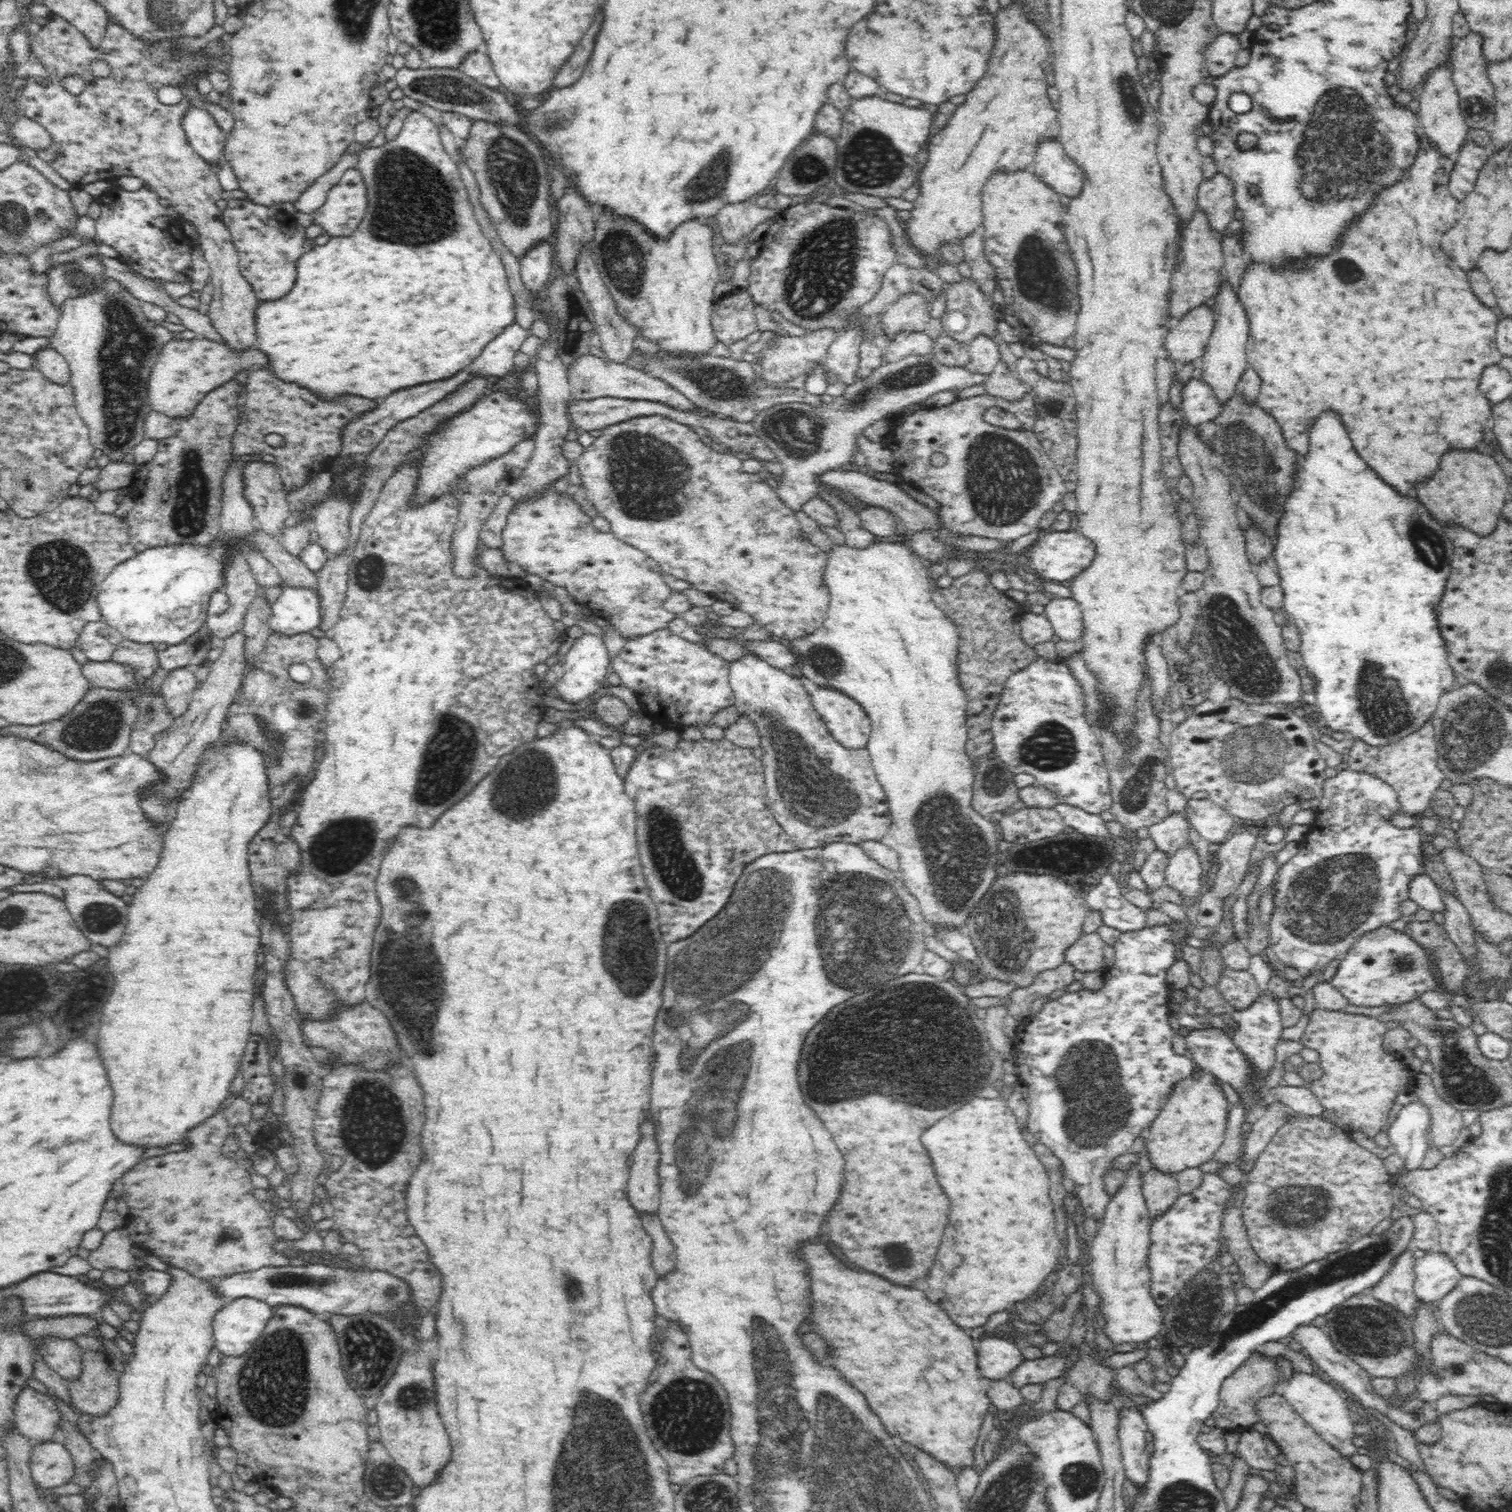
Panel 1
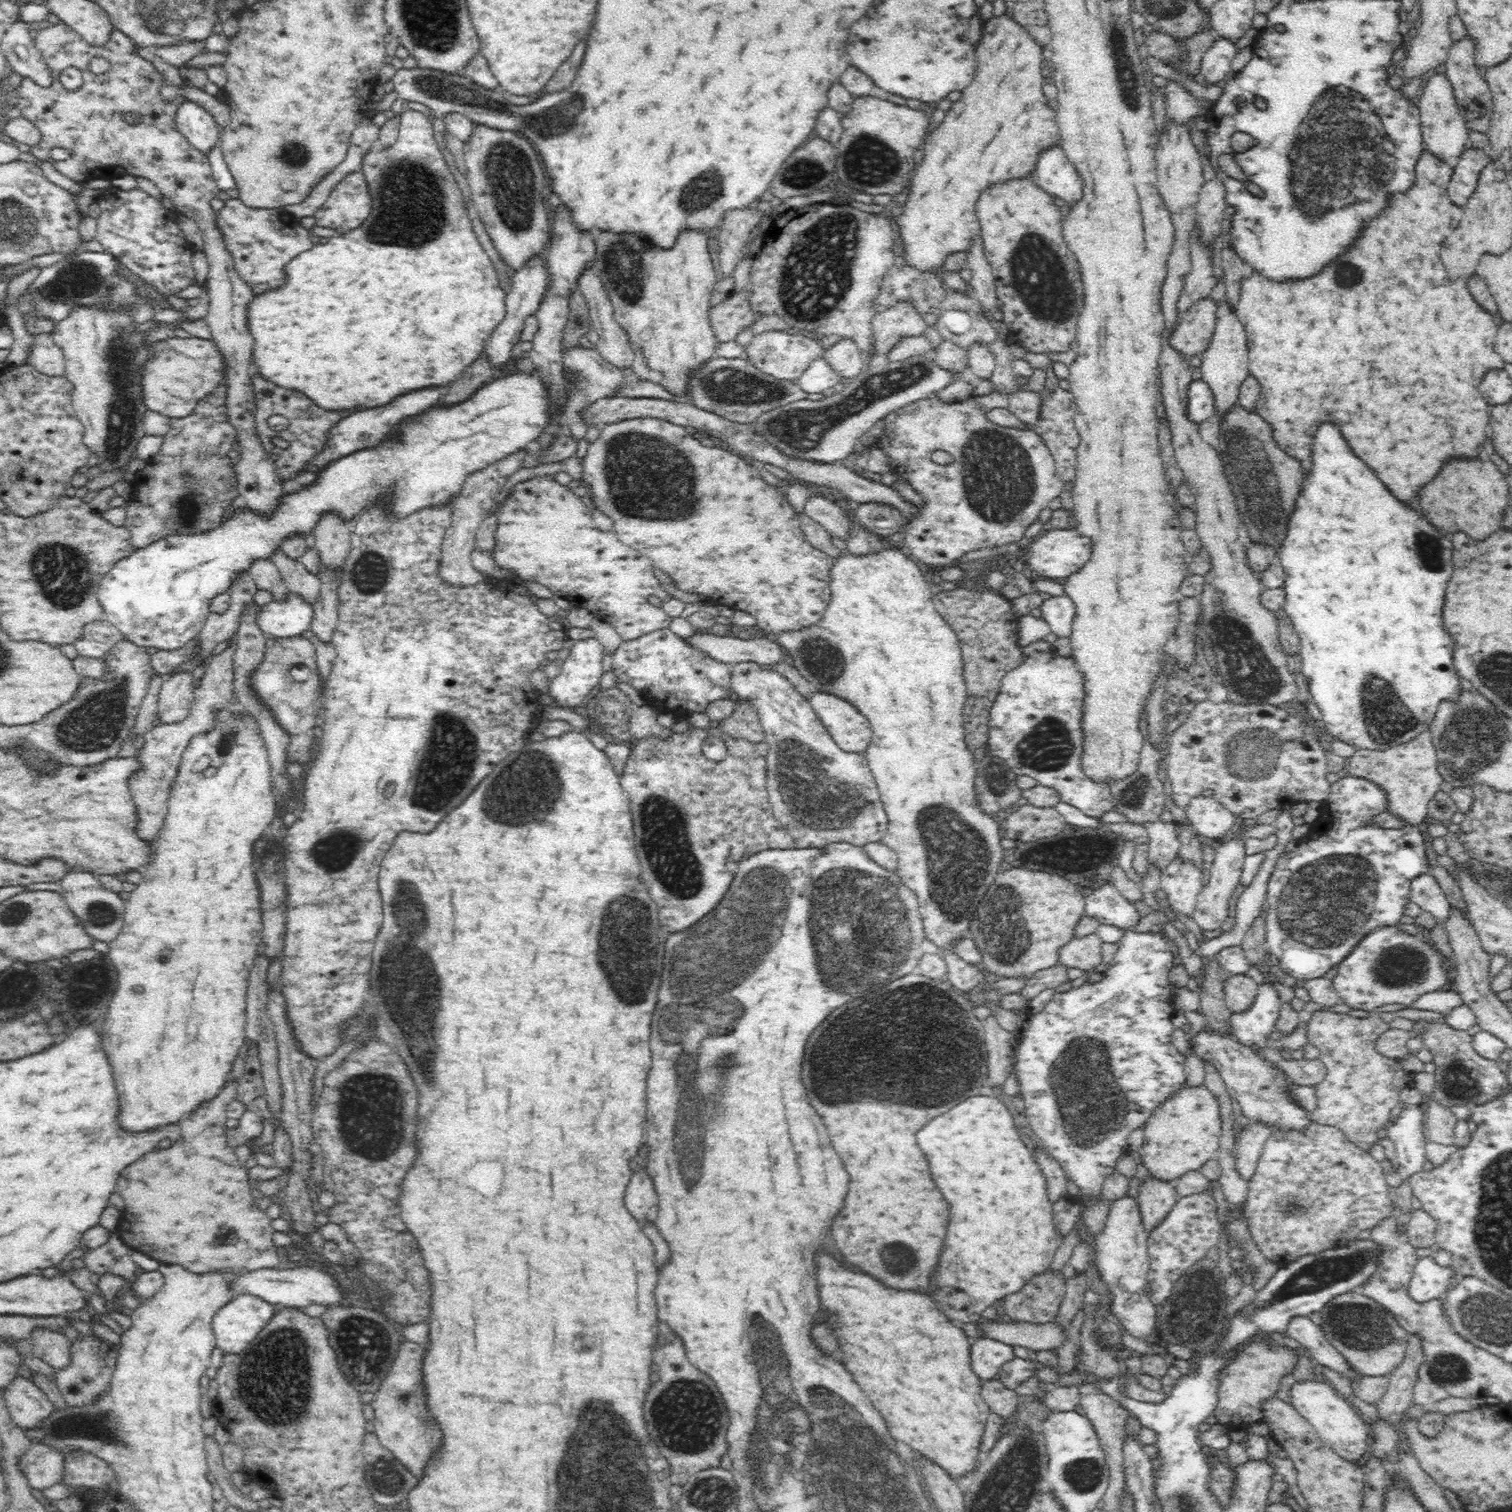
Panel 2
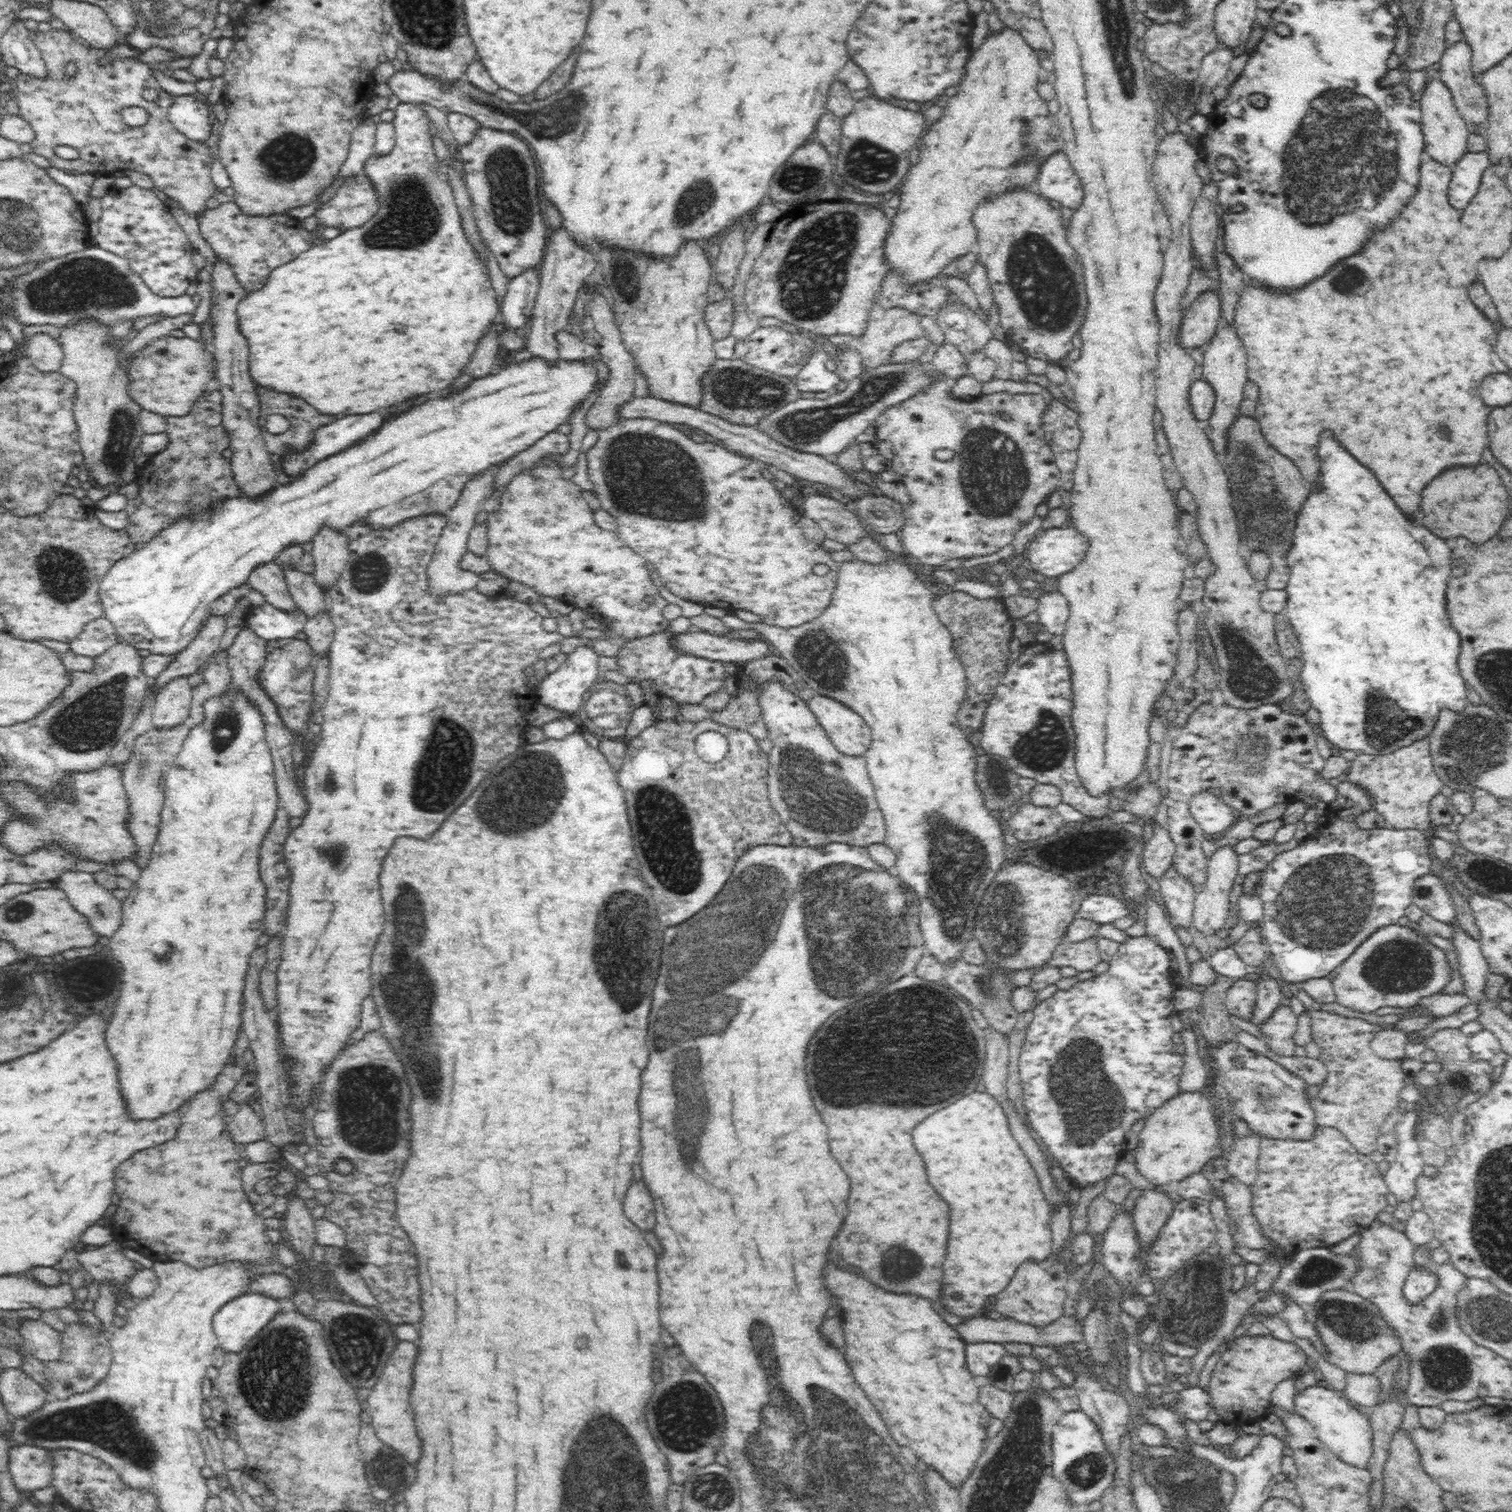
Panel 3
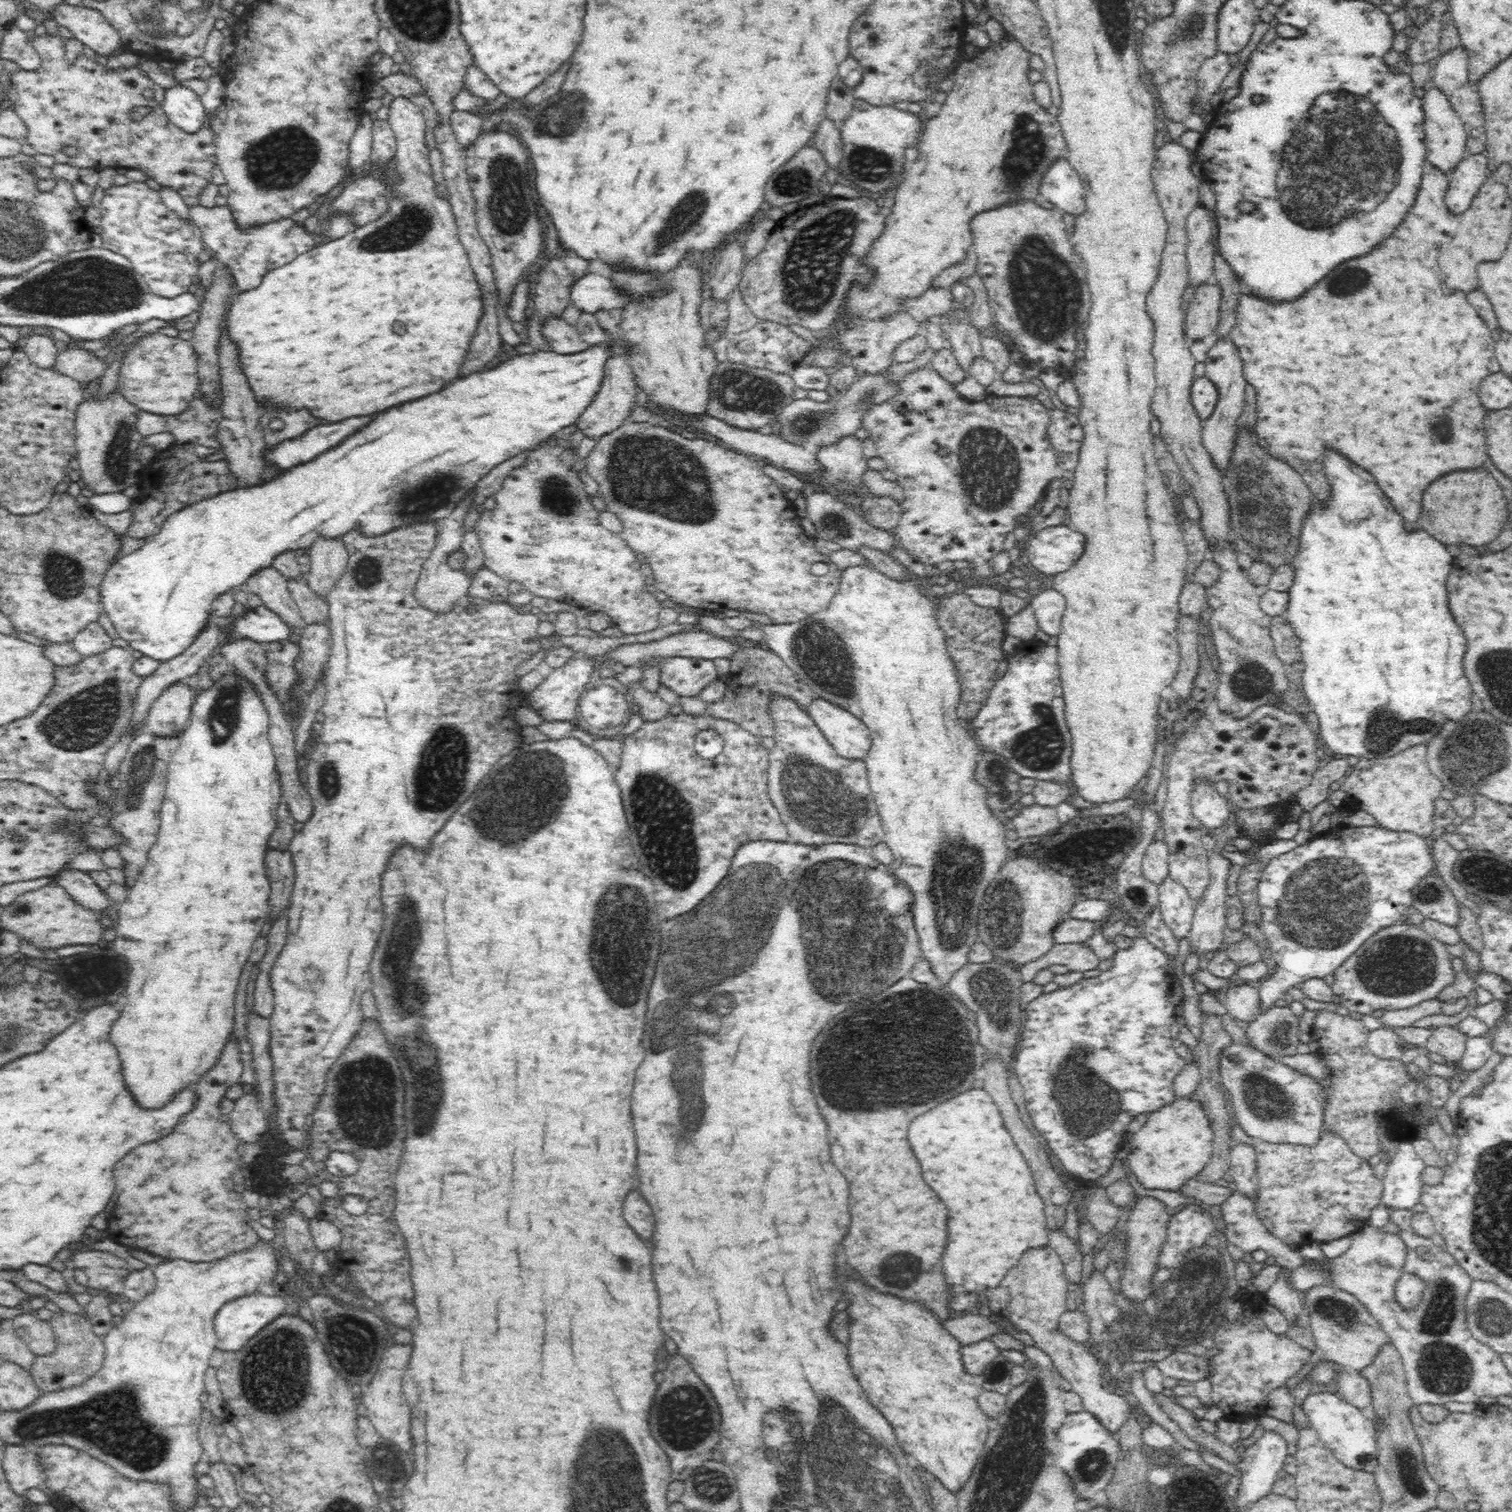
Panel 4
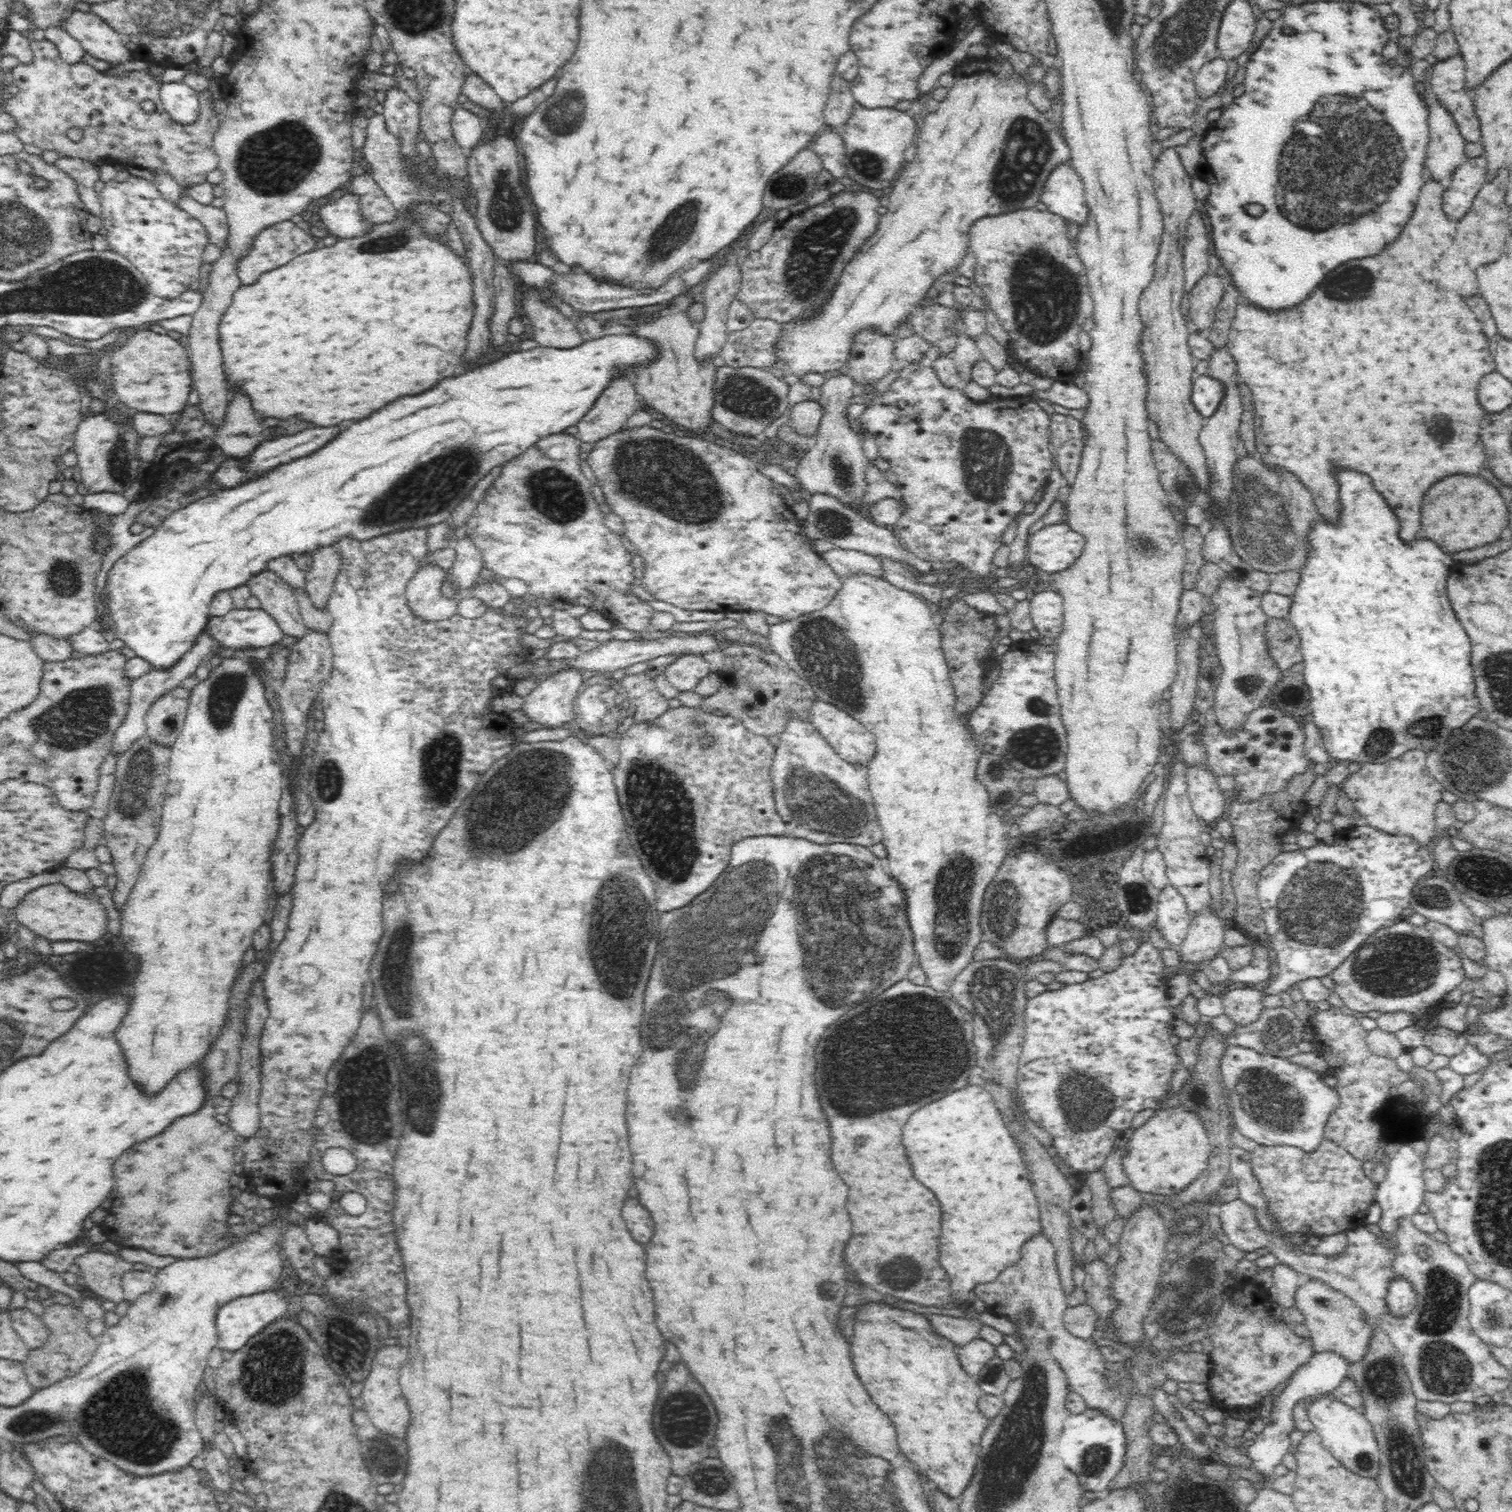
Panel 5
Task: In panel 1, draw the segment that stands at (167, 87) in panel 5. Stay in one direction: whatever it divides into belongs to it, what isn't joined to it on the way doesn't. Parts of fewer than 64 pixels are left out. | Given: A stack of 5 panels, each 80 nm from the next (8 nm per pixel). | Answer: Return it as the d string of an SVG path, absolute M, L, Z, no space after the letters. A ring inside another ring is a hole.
M188 105L189 109L183 116L181 127L189 141L189 145L201 158L204 158L214 168L220 166L219 162L224 160L224 146L228 140L228 134L225 133L213 116L206 110Z

